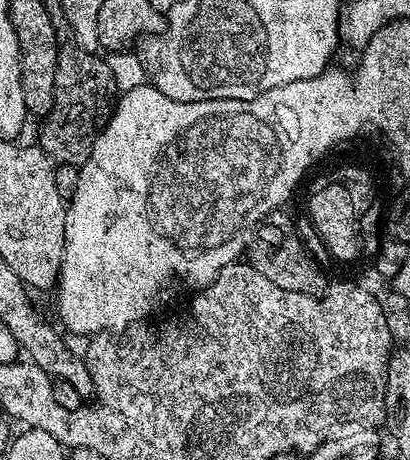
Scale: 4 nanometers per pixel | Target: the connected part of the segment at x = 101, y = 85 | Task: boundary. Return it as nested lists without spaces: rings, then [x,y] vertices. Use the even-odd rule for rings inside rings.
[[[74,45],[60,46],[57,57],[57,81],[53,109],[42,116],[38,146],[56,164],[68,163],[79,167],[87,160],[97,137],[111,118],[117,102],[117,88],[113,73],[109,73],[106,58]]]

